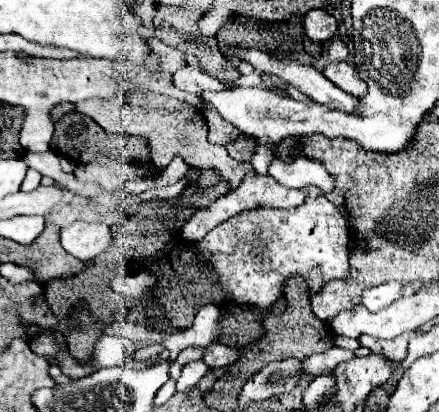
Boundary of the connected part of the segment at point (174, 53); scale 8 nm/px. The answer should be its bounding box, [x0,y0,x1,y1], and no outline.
[148,38,184,72]

